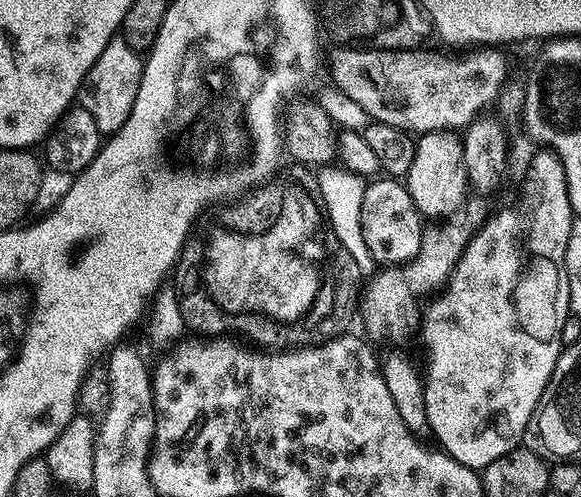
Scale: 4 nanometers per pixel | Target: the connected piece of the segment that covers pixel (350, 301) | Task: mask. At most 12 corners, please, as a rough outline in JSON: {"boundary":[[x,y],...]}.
{"boundary":[[343,249],[325,263],[303,322],[186,306],[218,336],[239,330],[270,352],[341,338],[364,297],[360,264]]}

